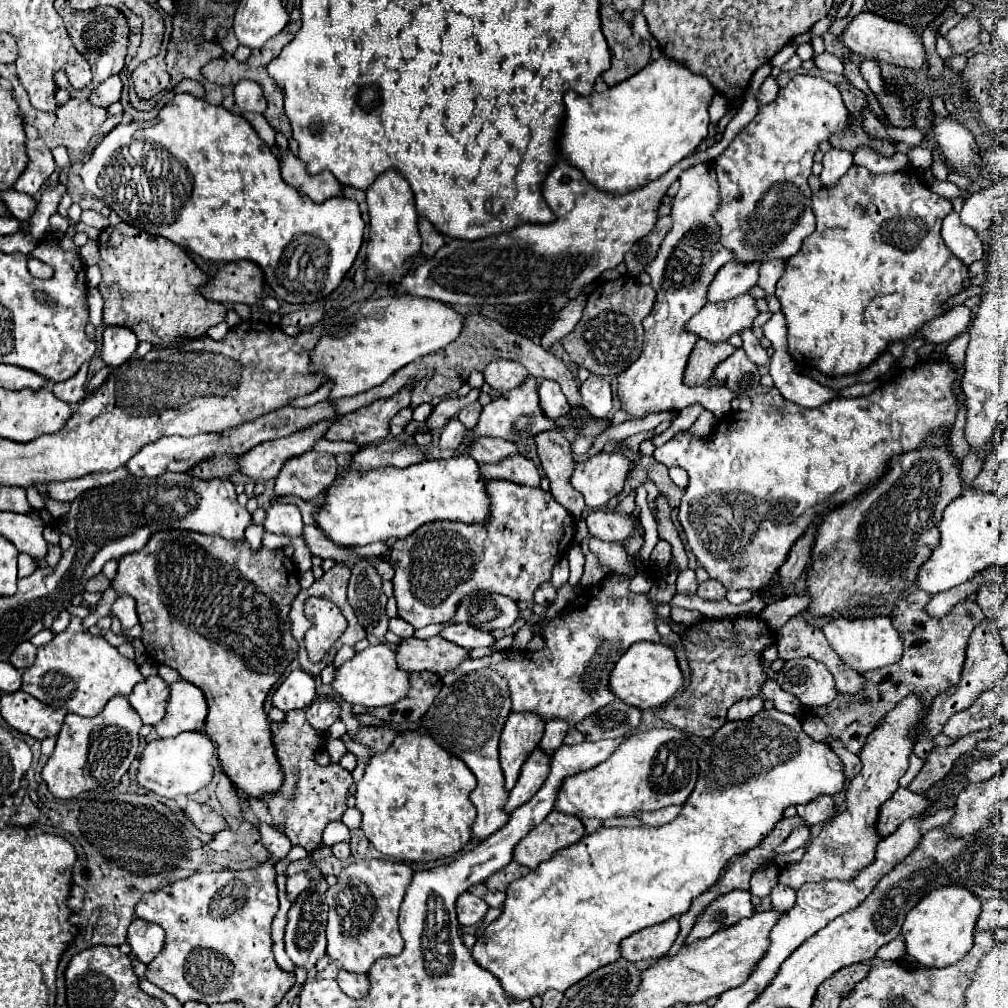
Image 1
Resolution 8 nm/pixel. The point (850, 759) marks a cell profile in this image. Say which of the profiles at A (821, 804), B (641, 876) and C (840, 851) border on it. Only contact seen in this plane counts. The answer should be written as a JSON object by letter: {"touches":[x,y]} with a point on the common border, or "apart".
{"A":"apart","B":{"touches":[839,758]},"C":{"touches":[861,767]}}

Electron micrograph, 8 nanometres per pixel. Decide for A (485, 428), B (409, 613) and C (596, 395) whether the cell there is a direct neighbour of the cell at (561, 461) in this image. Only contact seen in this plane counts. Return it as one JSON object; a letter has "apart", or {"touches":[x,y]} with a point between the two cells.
{"A":{"touches":[542,431]},"B":{"touches":[562,505]},"C":"apart"}

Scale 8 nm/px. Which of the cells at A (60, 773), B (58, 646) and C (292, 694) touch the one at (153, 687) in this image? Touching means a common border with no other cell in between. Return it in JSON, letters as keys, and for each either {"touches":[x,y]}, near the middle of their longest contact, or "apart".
{"A":{"touches":[134,710]},"B":{"touches":[136,685]},"C":"apart"}

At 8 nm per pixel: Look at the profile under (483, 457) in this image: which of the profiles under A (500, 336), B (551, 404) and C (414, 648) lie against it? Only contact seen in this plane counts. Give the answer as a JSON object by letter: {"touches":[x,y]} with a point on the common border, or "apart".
{"A":"apart","B":"apart","C":"apart"}

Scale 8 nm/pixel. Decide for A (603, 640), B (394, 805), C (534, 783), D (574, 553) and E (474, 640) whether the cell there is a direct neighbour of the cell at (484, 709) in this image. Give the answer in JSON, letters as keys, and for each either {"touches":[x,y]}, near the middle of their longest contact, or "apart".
{"A":{"touches":[497,673]},"B":{"touches":[469,769]},"C":{"touches":[505,804]},"D":"apart","E":"apart"}

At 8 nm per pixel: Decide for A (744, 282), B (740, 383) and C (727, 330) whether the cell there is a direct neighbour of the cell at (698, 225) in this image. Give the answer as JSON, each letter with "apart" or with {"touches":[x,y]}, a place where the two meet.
{"A":{"touches":[715,276]},"B":{"touches":[738,393]},"C":{"touches":[689,320]}}

